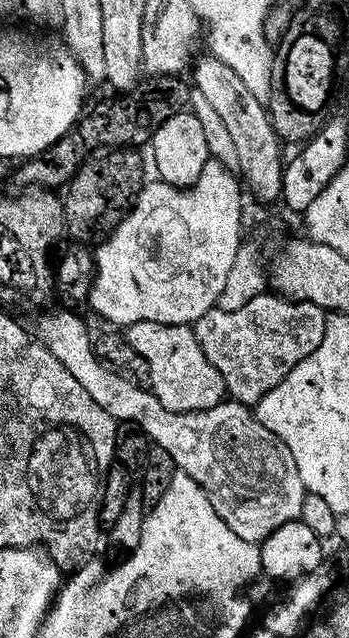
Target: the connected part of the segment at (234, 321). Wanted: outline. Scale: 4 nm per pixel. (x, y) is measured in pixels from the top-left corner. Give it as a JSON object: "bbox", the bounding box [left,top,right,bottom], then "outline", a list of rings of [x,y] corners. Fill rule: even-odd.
{"bbox":[194,292,325,404],"outline":[[[263,292],[238,311],[226,312],[214,308],[206,312],[194,323],[194,333],[206,360],[210,360],[210,364],[214,364],[216,371],[224,377],[225,391],[237,402],[255,404],[263,394],[270,392],[270,388],[278,385],[303,357],[318,348],[323,340],[325,315],[325,311],[313,302],[294,302],[275,292]]]}

